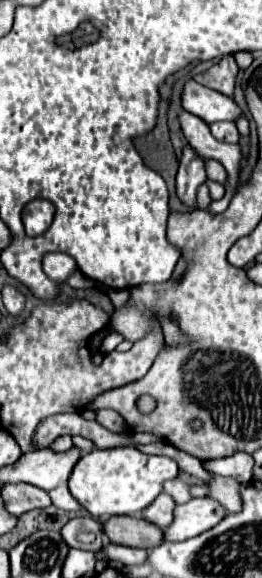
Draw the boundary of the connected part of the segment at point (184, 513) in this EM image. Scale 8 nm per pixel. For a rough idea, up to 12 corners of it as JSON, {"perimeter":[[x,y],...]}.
{"perimeter":[[213,498],[175,508],[165,540],[181,542],[207,532],[227,516]]}

